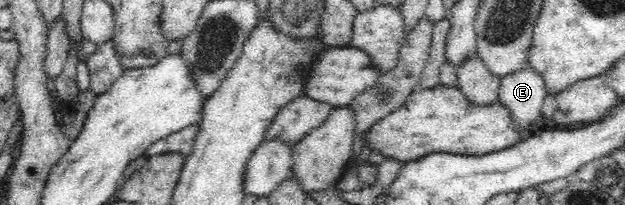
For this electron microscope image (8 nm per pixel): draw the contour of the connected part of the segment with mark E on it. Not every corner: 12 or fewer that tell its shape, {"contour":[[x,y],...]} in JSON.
{"contour":[[530,65],[500,78],[519,129],[538,121],[545,80]]}

